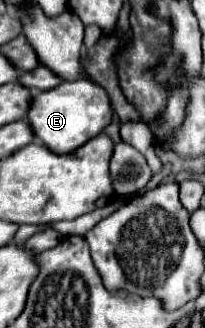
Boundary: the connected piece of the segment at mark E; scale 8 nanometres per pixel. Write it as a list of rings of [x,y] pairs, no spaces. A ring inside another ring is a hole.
[[[62,81],[58,87],[40,91],[32,97],[26,115],[34,135],[54,153],[72,153],[82,143],[102,133],[112,119],[112,107],[106,91],[90,81]]]

